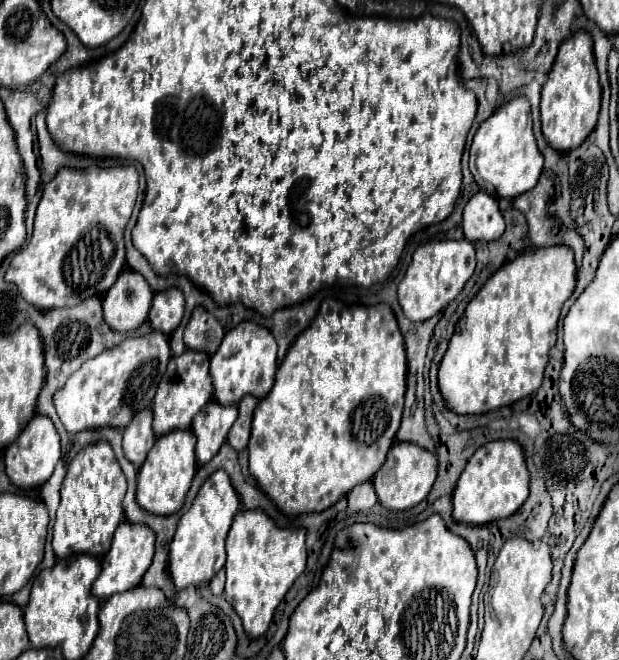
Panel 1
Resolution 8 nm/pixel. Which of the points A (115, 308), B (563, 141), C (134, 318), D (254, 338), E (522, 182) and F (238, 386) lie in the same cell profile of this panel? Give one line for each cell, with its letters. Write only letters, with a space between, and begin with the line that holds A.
A C
B
D F
E

